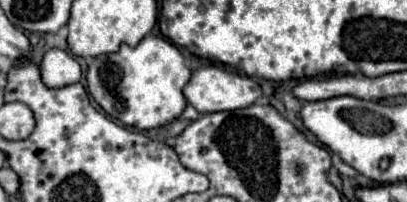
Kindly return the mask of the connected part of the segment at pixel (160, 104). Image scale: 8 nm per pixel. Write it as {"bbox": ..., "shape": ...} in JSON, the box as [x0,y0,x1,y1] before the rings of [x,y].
{"bbox":[87,35,191,129],"shape":[[[147,35],[135,47],[121,45],[117,53],[93,57],[87,69],[87,89],[113,119],[137,129],[157,129],[181,117],[187,105],[183,85],[189,77],[191,71],[187,69],[181,51],[165,37]]]}

